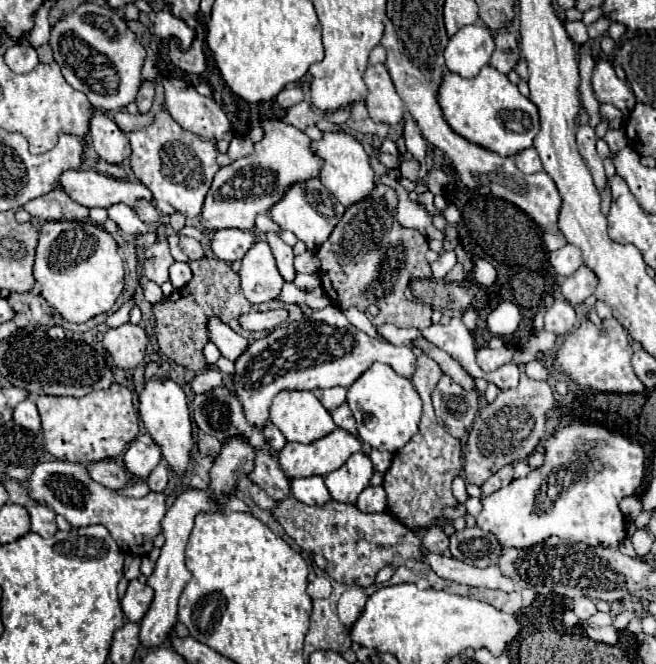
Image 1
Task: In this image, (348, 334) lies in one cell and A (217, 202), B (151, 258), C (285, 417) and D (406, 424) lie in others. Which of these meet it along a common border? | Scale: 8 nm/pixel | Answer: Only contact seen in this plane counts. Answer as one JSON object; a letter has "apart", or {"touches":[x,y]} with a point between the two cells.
{"A":"apart","B":"apart","C":{"touches":[278,393]},"D":{"touches":[383,363]}}

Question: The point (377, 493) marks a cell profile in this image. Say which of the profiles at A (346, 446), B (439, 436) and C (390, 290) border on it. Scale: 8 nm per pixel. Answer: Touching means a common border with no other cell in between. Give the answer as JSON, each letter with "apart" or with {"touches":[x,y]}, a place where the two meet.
{"A":"apart","B":{"touches":[386,497]},"C":"apart"}

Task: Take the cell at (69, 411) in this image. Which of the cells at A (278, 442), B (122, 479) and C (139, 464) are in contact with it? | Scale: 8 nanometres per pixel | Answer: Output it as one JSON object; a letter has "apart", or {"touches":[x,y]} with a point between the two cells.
{"A":"apart","B":{"touches":[99,460]},"C":{"touches":[130,442]}}

